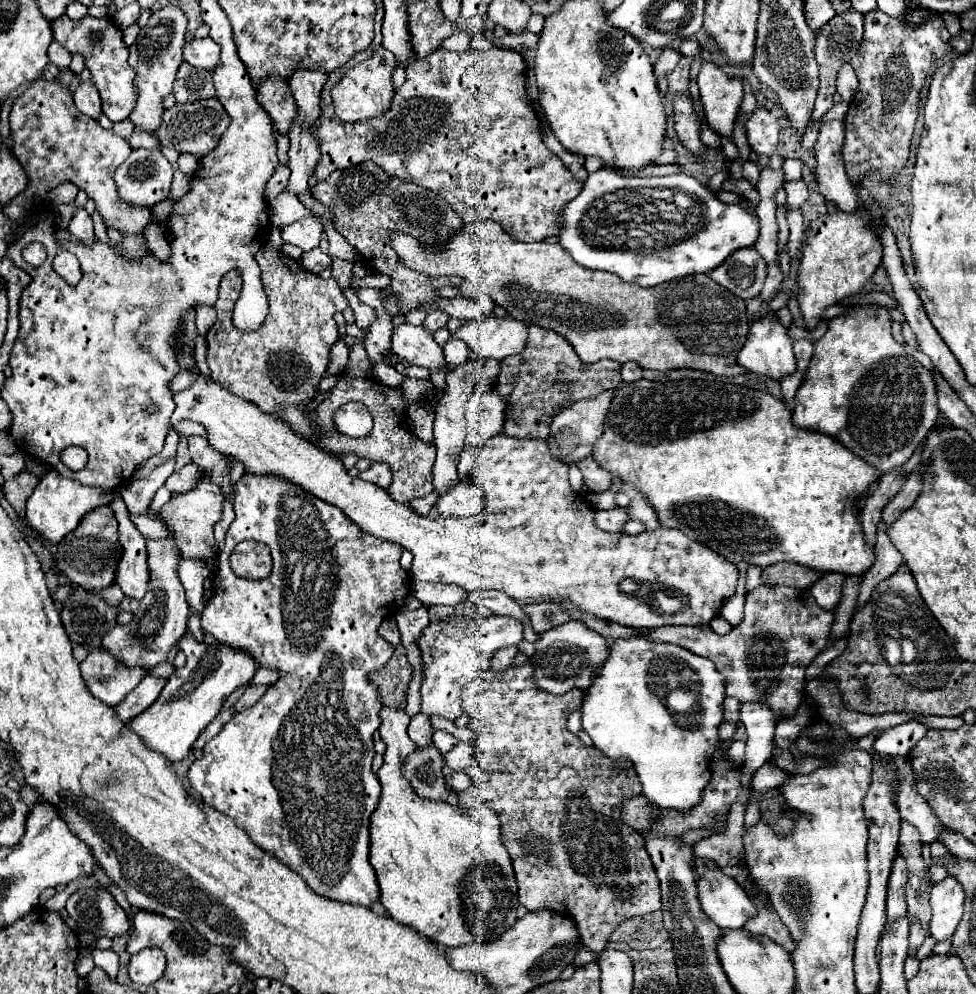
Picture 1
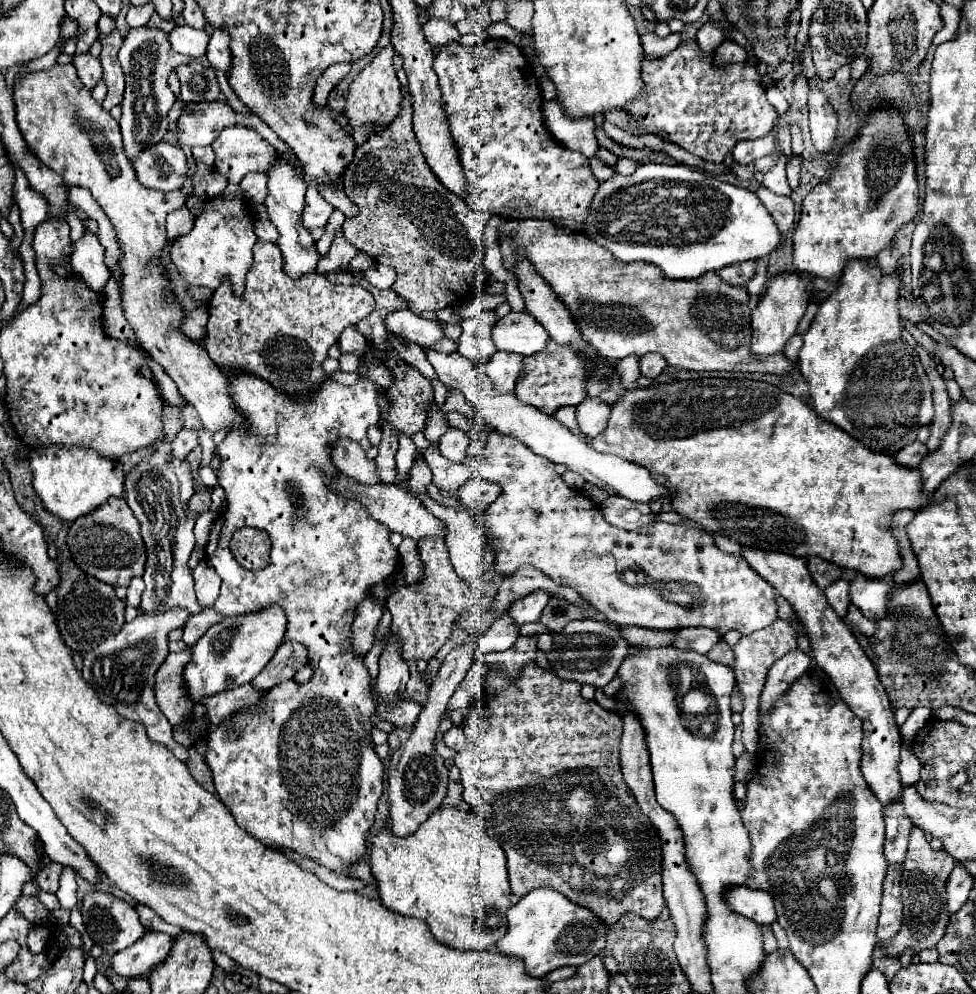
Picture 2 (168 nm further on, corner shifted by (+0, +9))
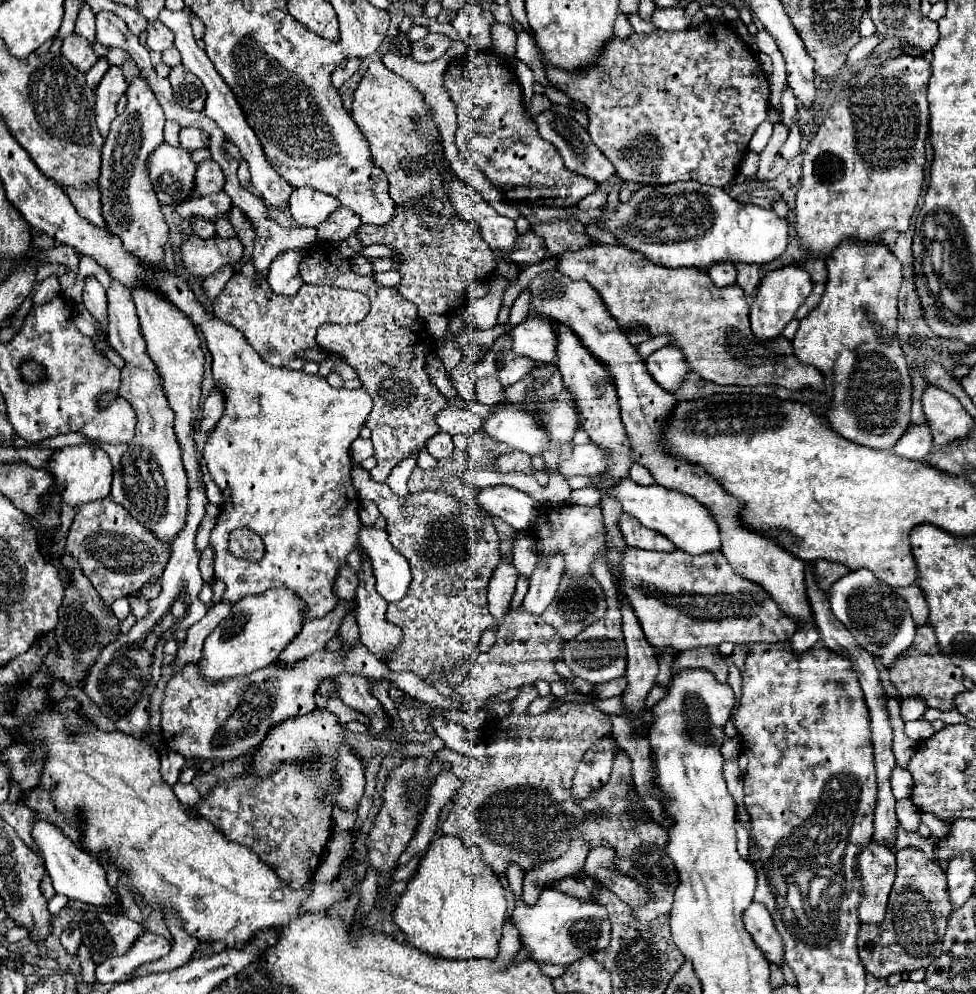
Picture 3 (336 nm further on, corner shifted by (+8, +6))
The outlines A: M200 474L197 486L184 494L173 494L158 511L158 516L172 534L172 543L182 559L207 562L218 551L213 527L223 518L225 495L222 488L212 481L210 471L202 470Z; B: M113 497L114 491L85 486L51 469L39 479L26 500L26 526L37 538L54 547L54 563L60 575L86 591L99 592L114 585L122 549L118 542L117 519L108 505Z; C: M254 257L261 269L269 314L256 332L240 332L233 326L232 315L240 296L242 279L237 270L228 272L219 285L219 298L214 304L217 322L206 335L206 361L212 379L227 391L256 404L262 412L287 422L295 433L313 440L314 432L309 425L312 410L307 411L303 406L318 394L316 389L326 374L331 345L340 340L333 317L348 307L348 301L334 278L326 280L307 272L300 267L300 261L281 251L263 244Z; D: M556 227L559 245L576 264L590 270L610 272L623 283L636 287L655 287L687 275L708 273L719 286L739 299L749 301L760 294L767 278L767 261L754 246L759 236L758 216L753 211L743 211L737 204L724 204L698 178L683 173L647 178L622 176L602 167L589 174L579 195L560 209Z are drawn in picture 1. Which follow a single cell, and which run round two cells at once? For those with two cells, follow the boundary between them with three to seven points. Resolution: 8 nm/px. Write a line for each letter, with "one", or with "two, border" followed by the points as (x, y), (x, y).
A: one
B: two, border (107, 505), (98, 505), (89, 511), (54, 547)
C: one
D: two, border (753, 246), (738, 247), (721, 263), (707, 272)

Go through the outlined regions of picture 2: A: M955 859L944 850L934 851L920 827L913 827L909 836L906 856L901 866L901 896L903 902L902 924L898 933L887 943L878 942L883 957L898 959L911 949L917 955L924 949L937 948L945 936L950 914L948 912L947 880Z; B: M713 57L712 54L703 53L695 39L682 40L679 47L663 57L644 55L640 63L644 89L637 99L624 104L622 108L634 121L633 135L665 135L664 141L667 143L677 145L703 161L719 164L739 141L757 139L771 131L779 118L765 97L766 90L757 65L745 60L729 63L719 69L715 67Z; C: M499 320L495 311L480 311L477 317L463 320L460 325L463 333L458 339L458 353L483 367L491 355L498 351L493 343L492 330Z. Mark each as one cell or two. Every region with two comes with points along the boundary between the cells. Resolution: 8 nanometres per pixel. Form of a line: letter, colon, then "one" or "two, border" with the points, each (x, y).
A: one
B: one
C: one

